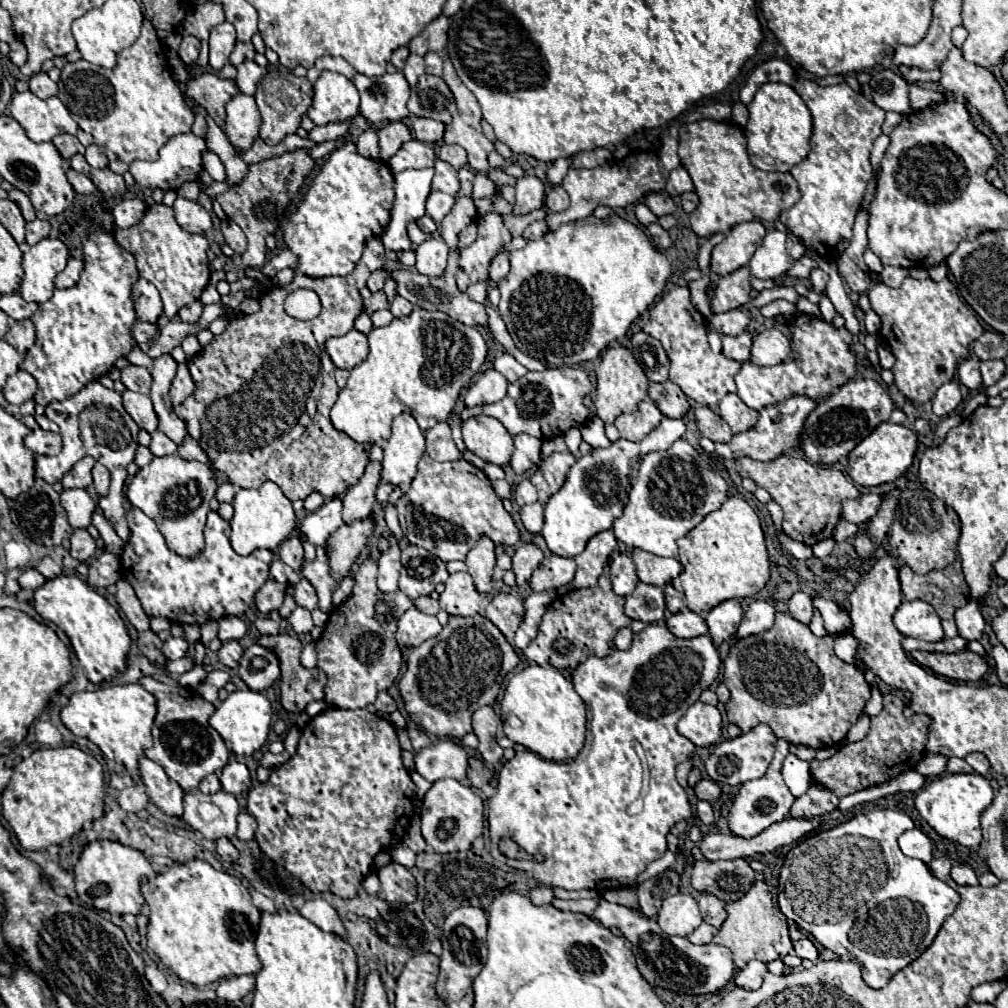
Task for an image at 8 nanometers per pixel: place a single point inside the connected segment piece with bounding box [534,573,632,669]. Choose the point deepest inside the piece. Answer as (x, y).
(581, 623)

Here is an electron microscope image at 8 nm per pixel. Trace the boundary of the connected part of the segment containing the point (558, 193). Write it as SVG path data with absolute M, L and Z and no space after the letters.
M558 185L558 187L552 187L544 199L544 205L548 211L556 213L556 211L564 211L568 205L570 205L570 197L568 193Z

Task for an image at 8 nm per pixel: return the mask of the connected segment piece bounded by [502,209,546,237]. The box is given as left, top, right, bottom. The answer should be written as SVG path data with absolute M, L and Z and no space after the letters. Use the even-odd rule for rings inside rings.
M536 209L536 211L528 213L528 215L524 215L524 217L504 215L502 221L504 221L504 225L508 227L508 231L512 233L512 237L520 237L522 231L524 231L532 221L536 221L536 219L544 219L544 217L546 217L546 211L544 211L544 209Z

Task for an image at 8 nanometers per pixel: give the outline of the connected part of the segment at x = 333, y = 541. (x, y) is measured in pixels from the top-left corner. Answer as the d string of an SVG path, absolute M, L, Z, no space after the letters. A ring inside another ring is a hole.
M372 517L364 521L356 521L350 527L342 525L332 537L328 537L328 565L332 577L340 583L350 575L352 565L366 549L366 539L372 533Z

